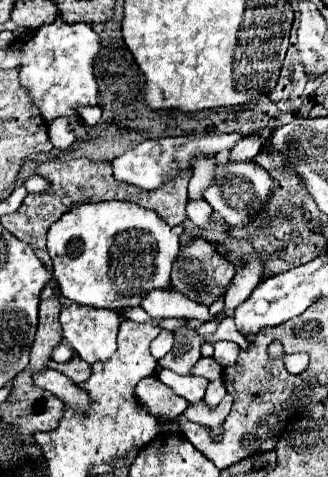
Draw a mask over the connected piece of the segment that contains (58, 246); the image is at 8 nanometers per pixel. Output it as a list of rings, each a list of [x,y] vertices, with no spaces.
[[[100,202],[80,204],[66,212],[48,230],[48,254],[54,262],[54,278],[60,286],[60,294],[76,304],[92,308],[124,310],[140,306],[142,298],[150,290],[170,290],[172,264],[180,252],[178,234],[148,208],[140,208],[132,202]]]

